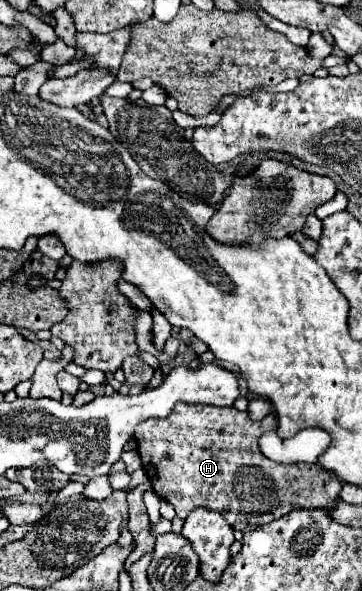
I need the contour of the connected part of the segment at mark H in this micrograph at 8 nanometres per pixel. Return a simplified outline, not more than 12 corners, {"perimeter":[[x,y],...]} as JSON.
{"perimeter":[[176,403],[134,431],[160,499],[246,533],[334,511],[342,481],[280,467],[276,429],[234,407]]}

